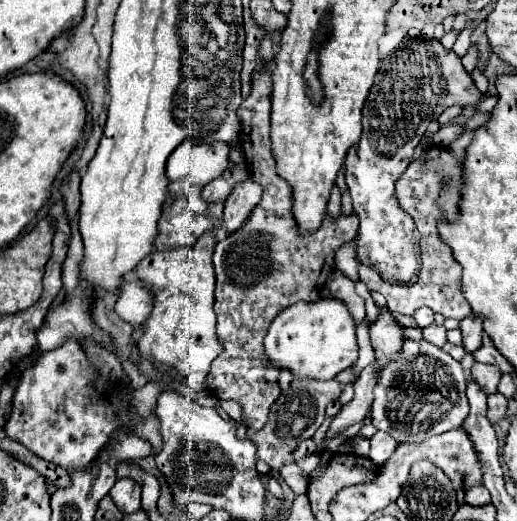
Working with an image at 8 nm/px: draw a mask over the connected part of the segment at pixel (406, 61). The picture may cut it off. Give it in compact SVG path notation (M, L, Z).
M414 38L400 44L392 50L382 62L376 74L376 86L372 86L366 104L364 104L364 118L362 118L362 136L358 146L350 150L346 156L346 186L352 194L354 212L360 218L360 228L356 236L358 260L366 266L372 266L380 272L380 276L388 282L414 282L418 272L418 230L414 220L400 210L398 200L394 196L394 182L402 176L402 172L412 162L412 150L420 144L428 124L442 114L450 106L476 106L486 94L482 94L474 80L470 78L468 70L462 66L462 58L454 50L440 50L440 40L436 38Z

